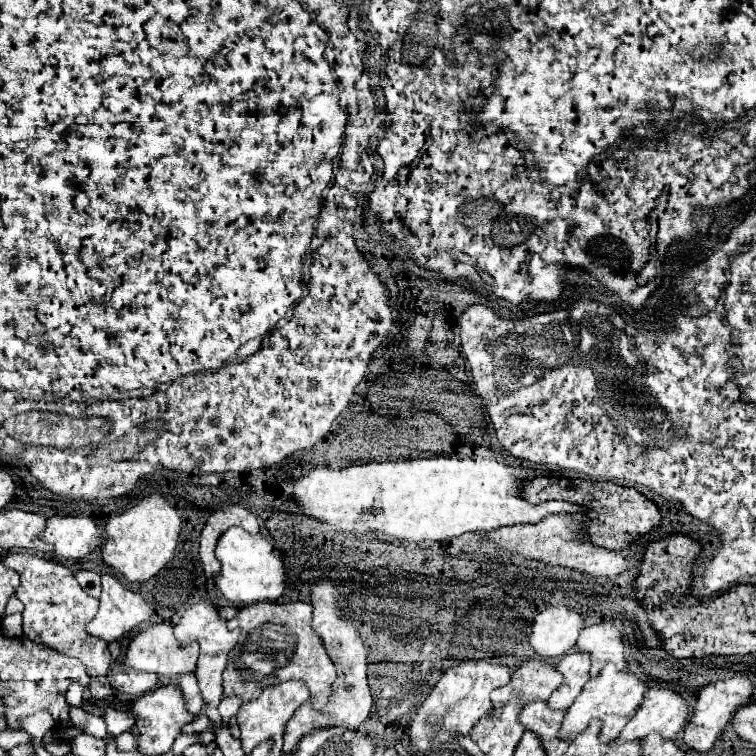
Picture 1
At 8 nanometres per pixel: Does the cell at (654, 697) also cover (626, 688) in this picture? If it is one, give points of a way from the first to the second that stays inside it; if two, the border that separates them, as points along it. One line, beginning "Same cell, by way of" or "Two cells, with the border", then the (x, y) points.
Two cells, with the border (614, 742), (619, 732), (624, 728), (624, 725), (635, 715), (636, 709), (641, 705), (648, 688)

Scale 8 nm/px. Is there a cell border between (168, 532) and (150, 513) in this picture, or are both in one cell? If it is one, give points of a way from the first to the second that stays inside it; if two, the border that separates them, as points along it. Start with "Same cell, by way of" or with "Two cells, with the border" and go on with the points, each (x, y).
Same cell, by way of (170, 530)

